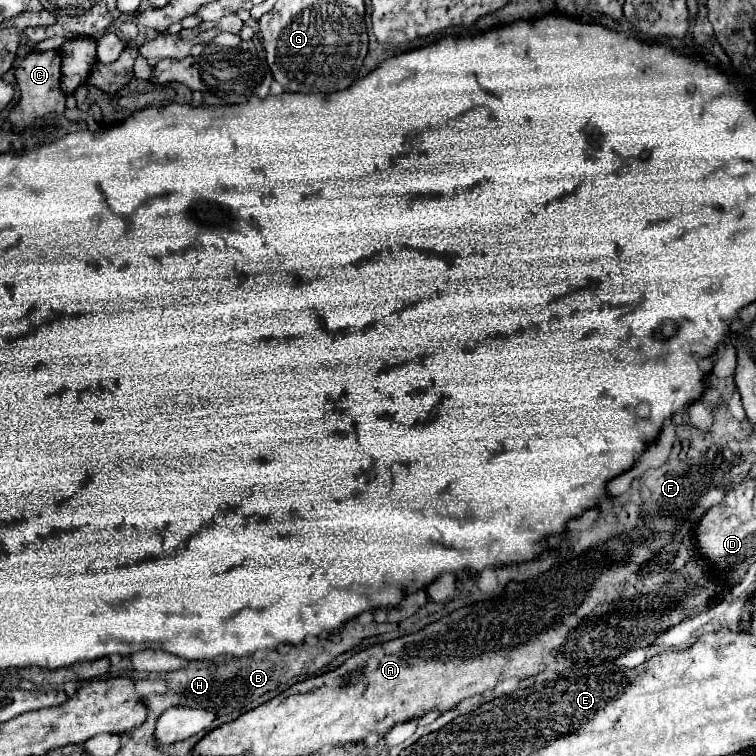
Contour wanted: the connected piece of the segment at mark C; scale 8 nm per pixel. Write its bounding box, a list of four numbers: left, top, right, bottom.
[6,51,66,129]

